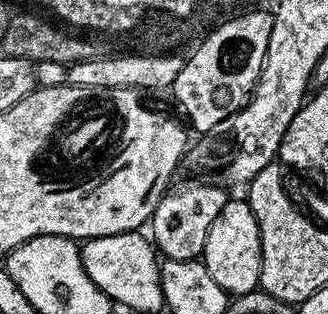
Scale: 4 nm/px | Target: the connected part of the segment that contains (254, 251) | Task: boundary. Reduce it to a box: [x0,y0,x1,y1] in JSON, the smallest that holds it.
[202,200,260,296]

